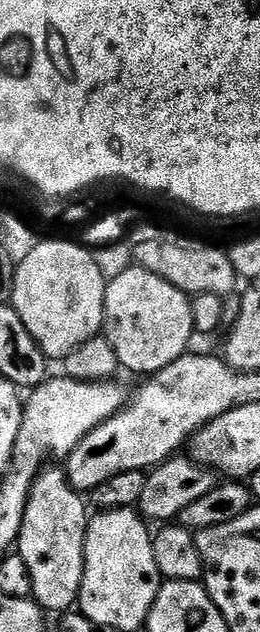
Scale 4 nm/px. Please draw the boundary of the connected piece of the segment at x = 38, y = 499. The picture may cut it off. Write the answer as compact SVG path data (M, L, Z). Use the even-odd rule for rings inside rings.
M50 466L34 478L20 525L16 554L24 557L24 565L28 565L34 602L43 612L66 613L73 608L70 606L78 603L78 595L82 592L88 503L75 491L61 466Z

